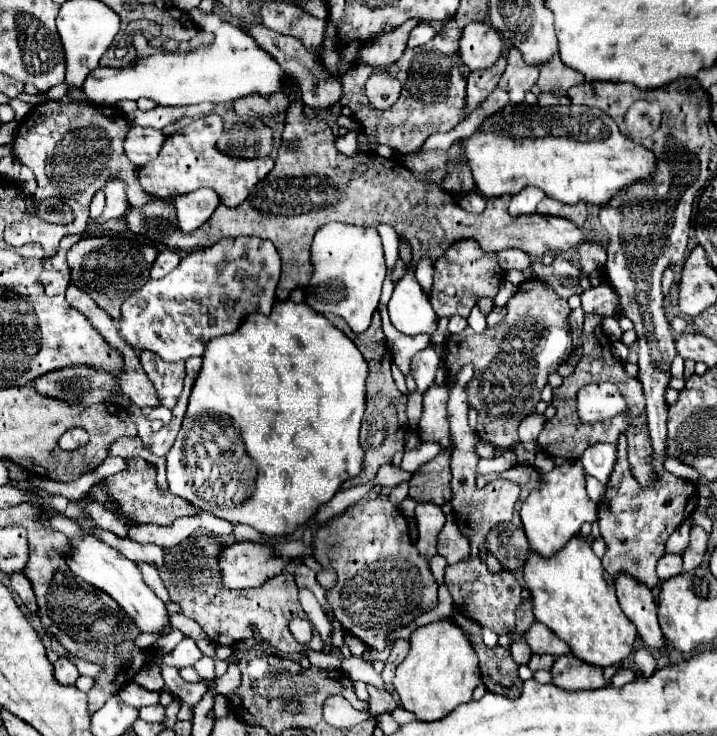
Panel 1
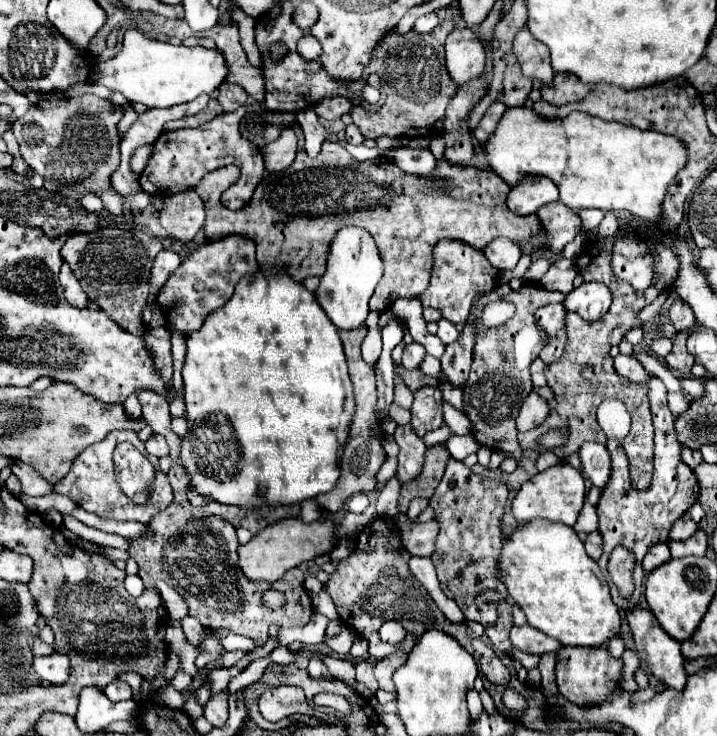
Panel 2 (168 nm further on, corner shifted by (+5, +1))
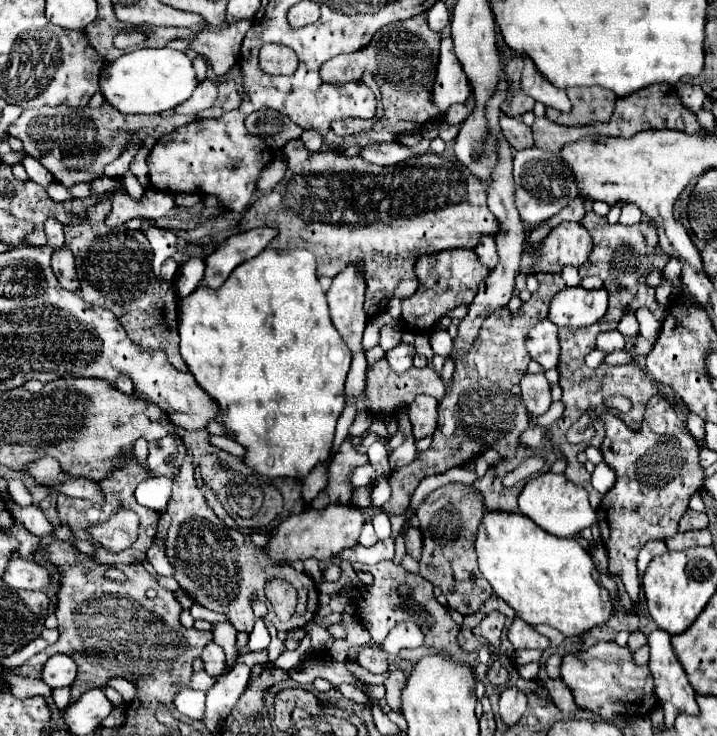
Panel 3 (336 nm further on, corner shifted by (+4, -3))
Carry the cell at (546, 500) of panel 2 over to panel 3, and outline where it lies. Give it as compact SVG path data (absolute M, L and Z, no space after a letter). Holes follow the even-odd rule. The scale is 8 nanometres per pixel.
M542 473L540 477L530 479L518 497L518 509L538 527L556 537L576 537L584 527L592 527L596 523L596 511L588 503L588 493L564 475L556 473Z

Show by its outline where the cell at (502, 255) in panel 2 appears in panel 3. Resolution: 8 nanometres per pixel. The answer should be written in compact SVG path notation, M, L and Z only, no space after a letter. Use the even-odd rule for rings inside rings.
M482 237L482 241L478 243L478 247L474 249L482 261L482 265L486 265L488 269L494 269L498 265L498 249L496 249L496 241L492 237Z

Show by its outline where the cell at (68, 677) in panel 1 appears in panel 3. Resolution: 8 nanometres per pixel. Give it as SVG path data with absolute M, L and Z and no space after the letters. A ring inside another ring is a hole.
M54 655L50 657L40 673L40 679L50 685L52 689L56 687L68 687L74 683L76 677L76 665L68 655Z

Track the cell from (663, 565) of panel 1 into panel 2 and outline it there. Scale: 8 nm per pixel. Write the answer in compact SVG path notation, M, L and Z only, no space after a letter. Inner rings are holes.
M667 543L653 545L653 549L649 549L649 553L643 557L641 565L643 565L645 573L649 573L649 571L653 571L655 567L663 565L669 557L671 557L671 553L669 553L669 545L667 545Z

